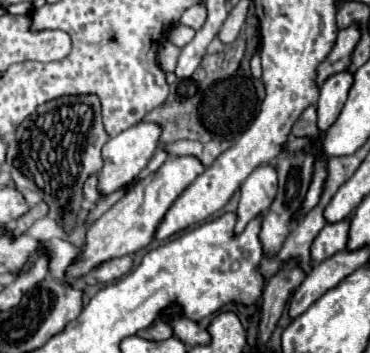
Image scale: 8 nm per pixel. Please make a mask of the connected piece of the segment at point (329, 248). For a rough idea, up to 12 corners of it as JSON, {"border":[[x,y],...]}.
{"border":[[349,222],[327,224],[311,246],[309,266],[345,250]]}

